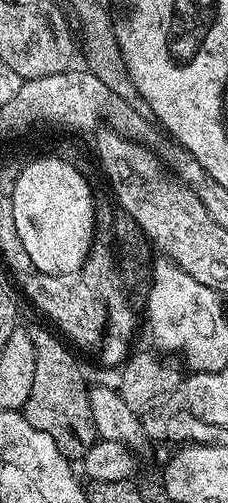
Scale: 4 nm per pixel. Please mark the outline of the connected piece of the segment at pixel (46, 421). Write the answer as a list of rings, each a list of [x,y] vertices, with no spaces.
[[[34,323],[25,328],[28,337],[32,337],[32,345],[36,349],[36,370],[32,376],[32,393],[28,393],[28,401],[22,406],[20,414],[28,421],[28,425],[32,425],[32,429],[40,429],[40,433],[48,433],[56,449],[60,449],[60,453],[64,453],[67,459],[81,461],[84,453],[88,453],[88,449],[92,449],[92,445],[99,440],[96,421],[92,421],[90,387],[82,376],[82,367],[78,364],[77,357],[73,355],[74,351],[49,326],[46,327]]]

